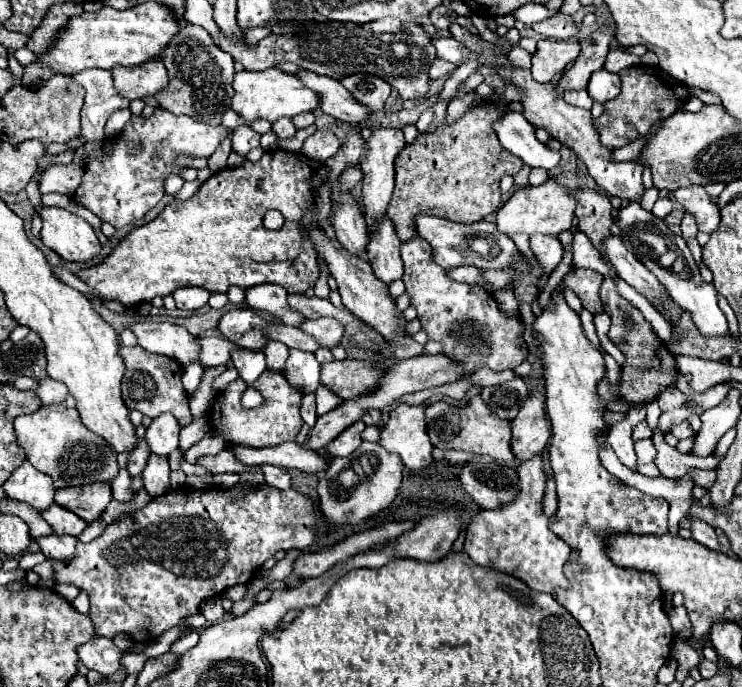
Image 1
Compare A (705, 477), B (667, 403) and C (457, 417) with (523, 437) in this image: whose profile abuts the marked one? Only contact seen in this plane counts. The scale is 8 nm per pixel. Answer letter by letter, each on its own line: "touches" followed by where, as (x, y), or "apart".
A: apart
B: apart
C: touches (510, 444)

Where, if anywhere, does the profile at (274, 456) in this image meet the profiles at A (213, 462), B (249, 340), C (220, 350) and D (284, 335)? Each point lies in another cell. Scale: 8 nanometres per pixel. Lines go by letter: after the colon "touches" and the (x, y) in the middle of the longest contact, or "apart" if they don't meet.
A: touches (237, 457)
B: apart
C: apart
D: apart

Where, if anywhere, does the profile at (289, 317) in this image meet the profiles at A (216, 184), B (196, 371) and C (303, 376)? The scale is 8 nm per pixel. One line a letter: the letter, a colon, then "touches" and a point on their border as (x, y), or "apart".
A: touches (269, 283)
B: apart
C: apart

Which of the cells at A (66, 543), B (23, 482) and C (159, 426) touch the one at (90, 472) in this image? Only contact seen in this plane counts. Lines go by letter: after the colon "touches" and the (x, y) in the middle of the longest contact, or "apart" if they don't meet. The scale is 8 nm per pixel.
A: apart
B: touches (42, 472)
C: apart

